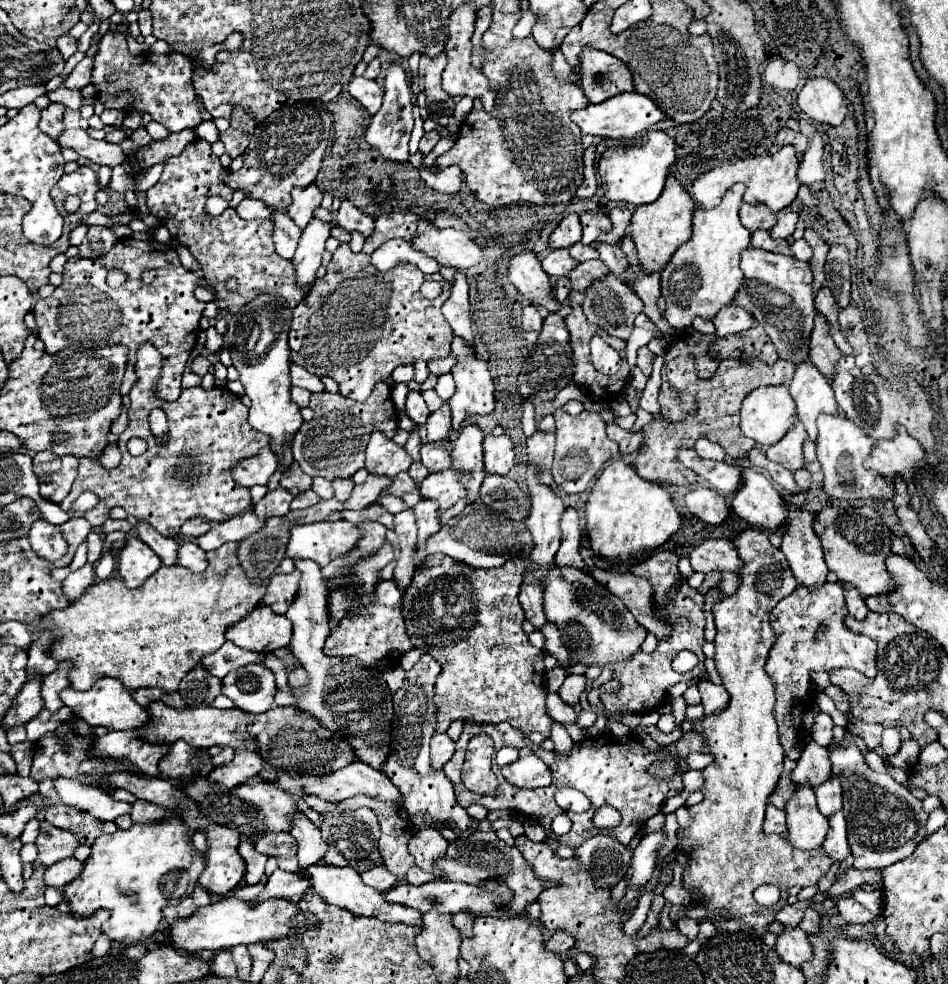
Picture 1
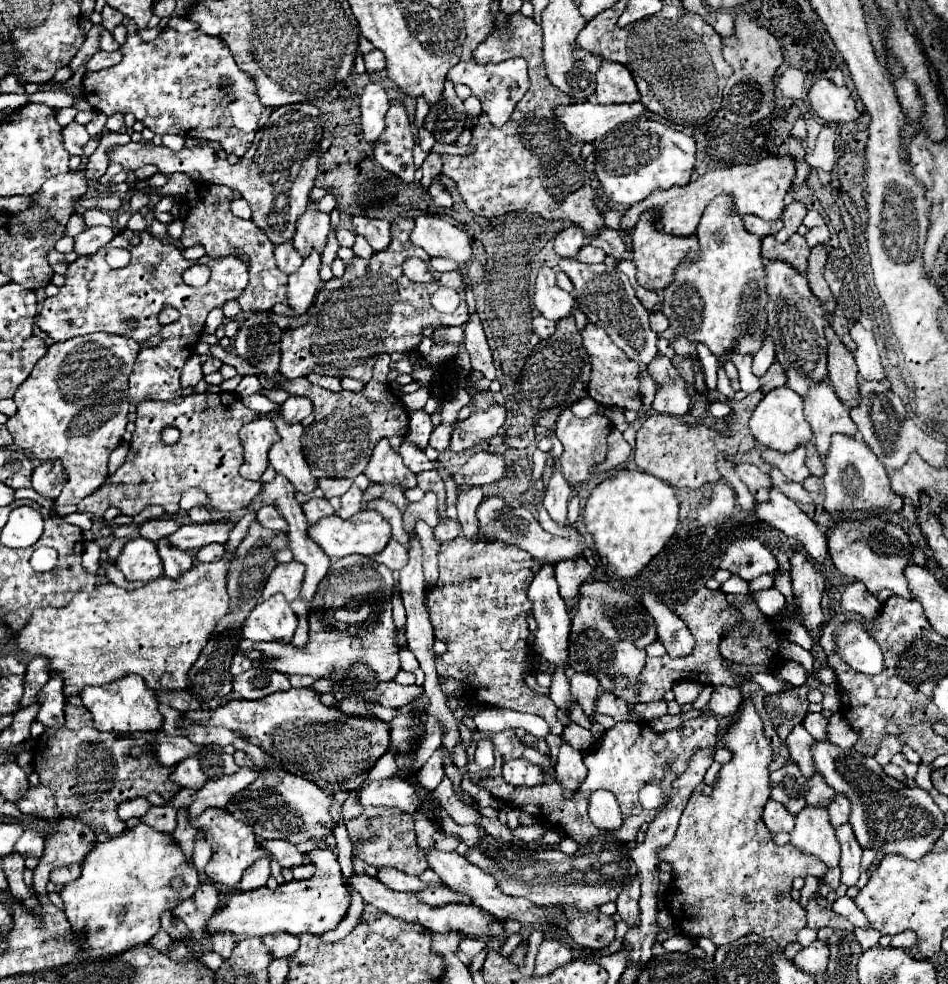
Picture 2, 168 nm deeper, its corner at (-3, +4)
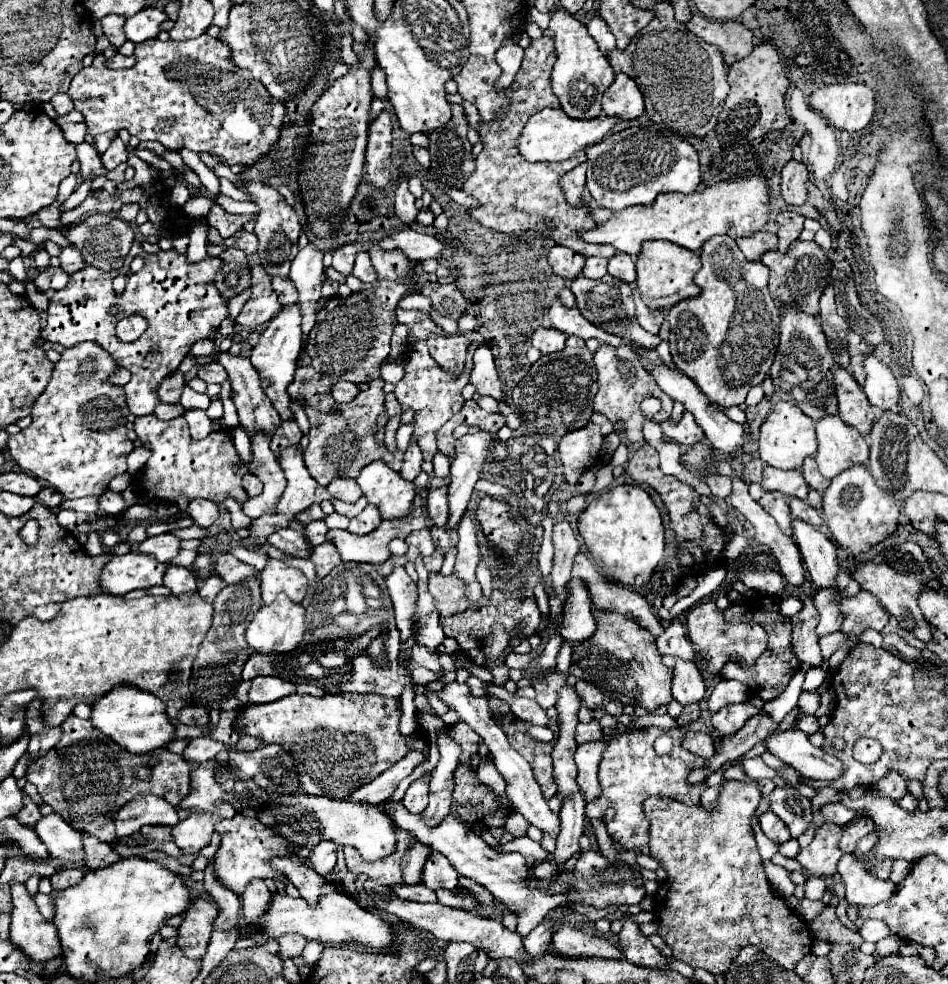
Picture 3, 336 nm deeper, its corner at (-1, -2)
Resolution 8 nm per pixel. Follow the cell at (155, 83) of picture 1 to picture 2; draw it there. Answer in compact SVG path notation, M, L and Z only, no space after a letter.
M130 27L128 29L128 35L126 35L126 43L120 45L120 53L122 53L122 61L118 65L112 65L108 69L102 69L102 71L96 71L96 73L86 73L84 79L82 79L82 87L84 87L84 97L88 99L88 103L106 113L108 117L114 115L114 113L134 113L138 121L142 121L152 133L158 133L158 135L164 135L164 133L176 133L176 135L184 135L184 137L200 137L200 139L212 139L212 141L220 141L222 147L226 149L228 155L236 155L236 157L242 157L246 153L246 149L252 145L252 139L254 139L254 133L258 131L258 127L264 127L264 123L268 121L272 109L268 107L262 107L258 95L256 95L256 87L254 87L254 81L250 81L250 77L246 77L238 65L234 63L232 55L230 55L230 49L228 45L220 39L220 37L210 37L210 35L204 35L200 31L192 31L188 35L180 35L178 31L174 29L164 29L160 33L160 37L152 43L144 43L138 35L136 35L136 29Z

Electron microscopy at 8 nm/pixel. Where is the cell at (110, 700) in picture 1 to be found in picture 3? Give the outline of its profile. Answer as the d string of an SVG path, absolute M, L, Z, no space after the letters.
M120 685L112 689L108 695L98 699L92 705L92 725L96 725L104 735L108 735L114 743L124 747L126 751L134 755L150 753L154 749L166 747L170 741L174 741L176 727L166 715L166 703L162 699L156 699L156 695L148 695L146 691L140 691L130 685Z

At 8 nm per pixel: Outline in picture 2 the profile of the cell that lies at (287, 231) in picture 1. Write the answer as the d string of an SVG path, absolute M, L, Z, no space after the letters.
M290 239L290 243L286 241L276 247L276 263L284 273L294 273L298 269L298 265L302 265L302 257L298 251L294 251L292 239Z

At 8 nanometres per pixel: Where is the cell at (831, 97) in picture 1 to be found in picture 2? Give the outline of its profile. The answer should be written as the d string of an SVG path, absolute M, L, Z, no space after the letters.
M830 79L816 81L808 91L808 99L812 111L828 123L846 123L860 117L850 91L846 87L836 87Z

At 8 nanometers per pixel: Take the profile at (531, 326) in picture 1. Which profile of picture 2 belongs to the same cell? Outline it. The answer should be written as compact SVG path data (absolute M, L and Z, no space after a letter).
M538 315L538 317L532 319L532 329L534 329L534 333L538 333L542 339L550 337L550 335L554 333L554 327L556 327L556 323L550 321L550 319L546 319L546 317L542 317L542 315Z

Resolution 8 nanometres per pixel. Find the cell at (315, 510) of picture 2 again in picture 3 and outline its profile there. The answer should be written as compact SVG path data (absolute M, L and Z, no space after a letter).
M312 521L308 527L306 527L306 537L308 537L308 543L310 547L318 547L326 541L326 533L328 533L328 527L324 521Z

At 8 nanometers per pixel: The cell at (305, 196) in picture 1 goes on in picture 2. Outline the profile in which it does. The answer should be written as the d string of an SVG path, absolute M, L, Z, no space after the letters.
M310 201L306 211L296 221L294 247L302 257L306 257L310 249L318 249L318 253L322 253L328 229L330 229L330 215L318 211L318 203Z

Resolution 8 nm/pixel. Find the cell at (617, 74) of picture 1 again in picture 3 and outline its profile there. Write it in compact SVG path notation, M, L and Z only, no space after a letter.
M616 75L612 87L604 93L602 109L608 117L620 119L638 119L644 115L644 99L638 85L628 75Z

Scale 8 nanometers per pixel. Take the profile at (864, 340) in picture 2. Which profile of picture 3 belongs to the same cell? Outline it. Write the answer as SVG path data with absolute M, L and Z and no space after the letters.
M874 353L866 355L864 369L868 373L866 383L864 383L864 393L874 409L880 413L884 411L898 411L900 403L900 389L898 381L892 375L890 367L886 367L882 361L874 357Z

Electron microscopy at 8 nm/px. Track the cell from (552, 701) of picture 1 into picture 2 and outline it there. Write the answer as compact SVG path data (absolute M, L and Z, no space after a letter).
M574 703L572 707L570 707L570 719L574 721L574 723L578 723L580 727L586 727L586 729L590 729L590 719L584 715L584 711L580 709L580 705L578 703Z

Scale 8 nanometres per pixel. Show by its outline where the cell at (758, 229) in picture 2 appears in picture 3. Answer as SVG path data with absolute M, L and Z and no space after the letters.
M760 231L760 233L754 233L750 237L742 237L742 239L736 239L740 251L744 253L744 257L748 261L760 261L760 257L766 253L766 251L772 251L776 249L776 235L774 233L766 233L766 231Z

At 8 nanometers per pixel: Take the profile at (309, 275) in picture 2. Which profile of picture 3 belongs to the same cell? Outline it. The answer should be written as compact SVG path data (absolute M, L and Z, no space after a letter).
M298 305L286 307L282 309L274 319L268 321L266 331L260 335L260 341L254 345L250 361L254 365L254 369L260 375L262 381L262 389L266 393L266 397L272 401L274 409L280 413L282 421L294 419L294 413L290 409L290 395L286 393L288 385L294 381L294 371L296 371L296 359L300 355L302 349L302 331L300 331L300 309Z

